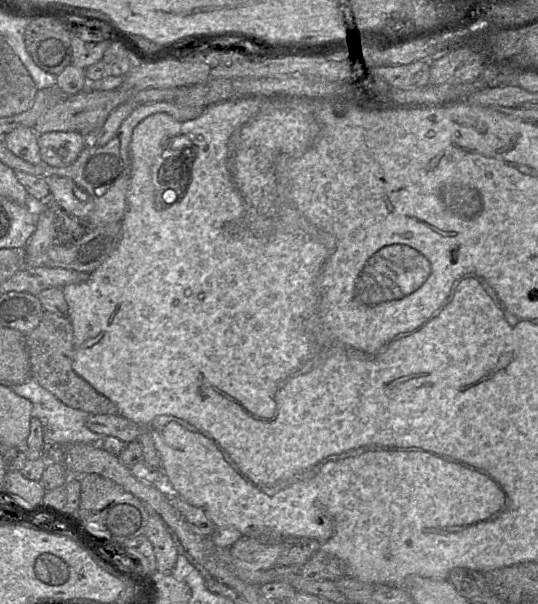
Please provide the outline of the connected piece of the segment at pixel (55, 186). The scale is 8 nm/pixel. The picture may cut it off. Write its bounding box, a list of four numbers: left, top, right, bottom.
[46,176,94,222]

